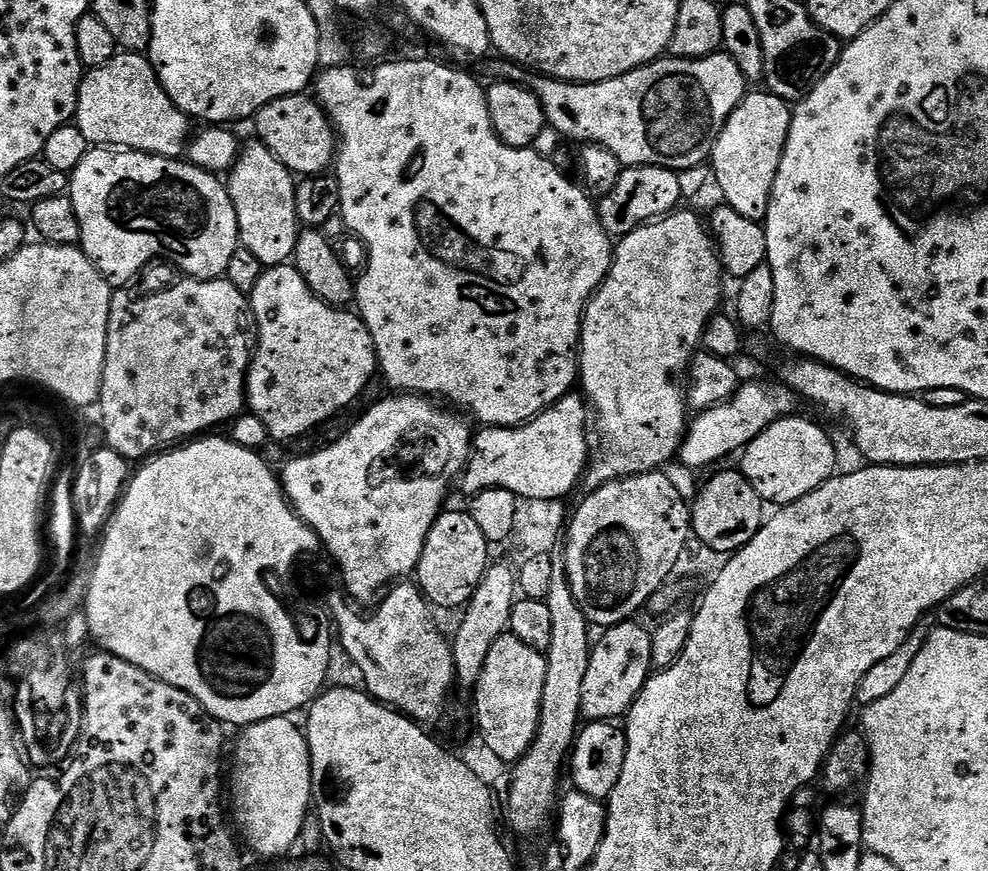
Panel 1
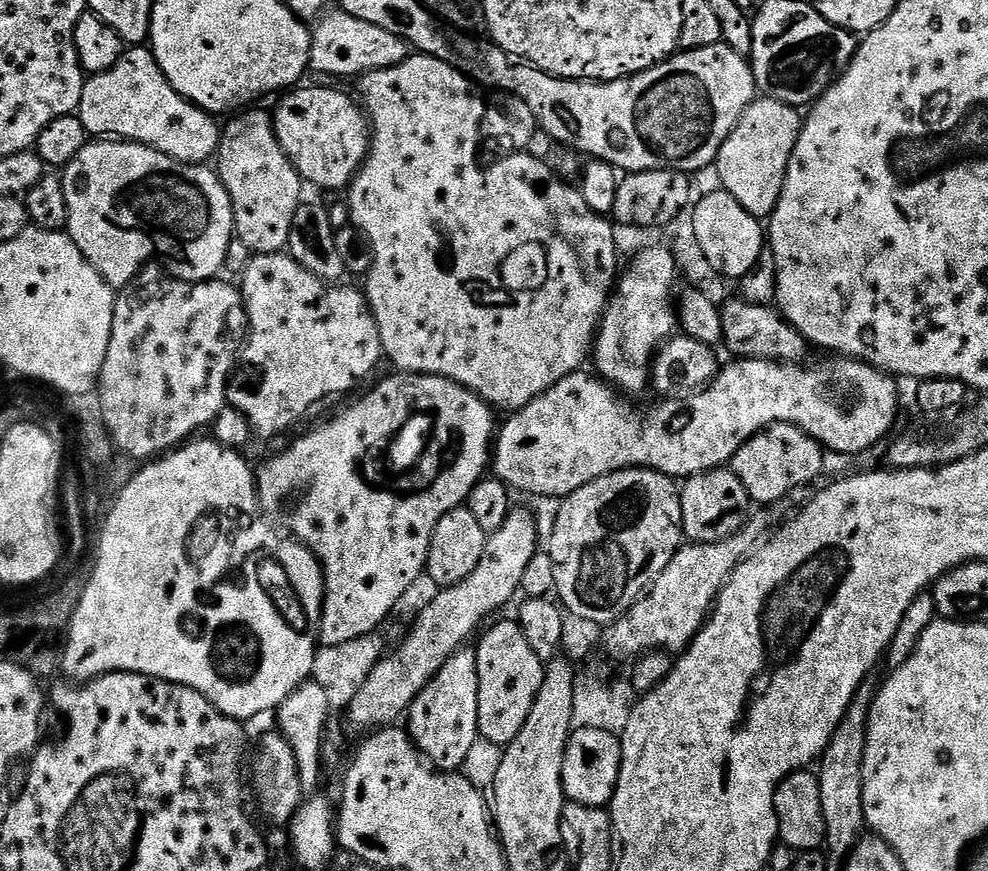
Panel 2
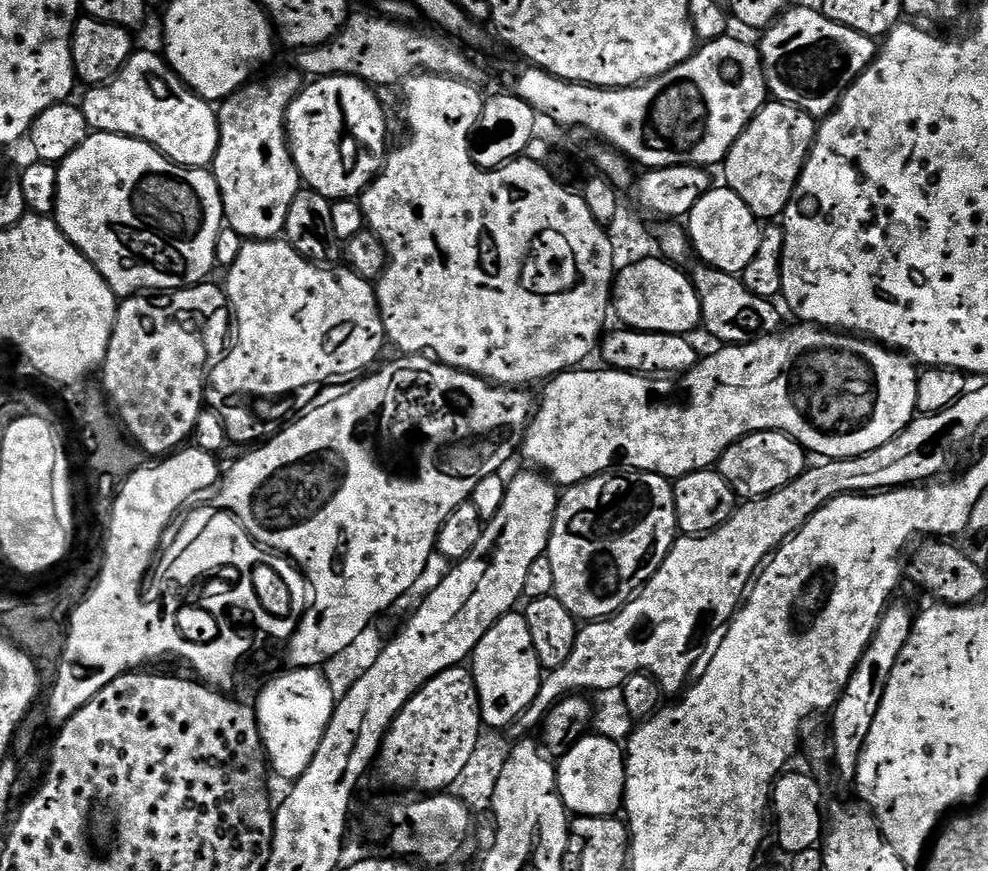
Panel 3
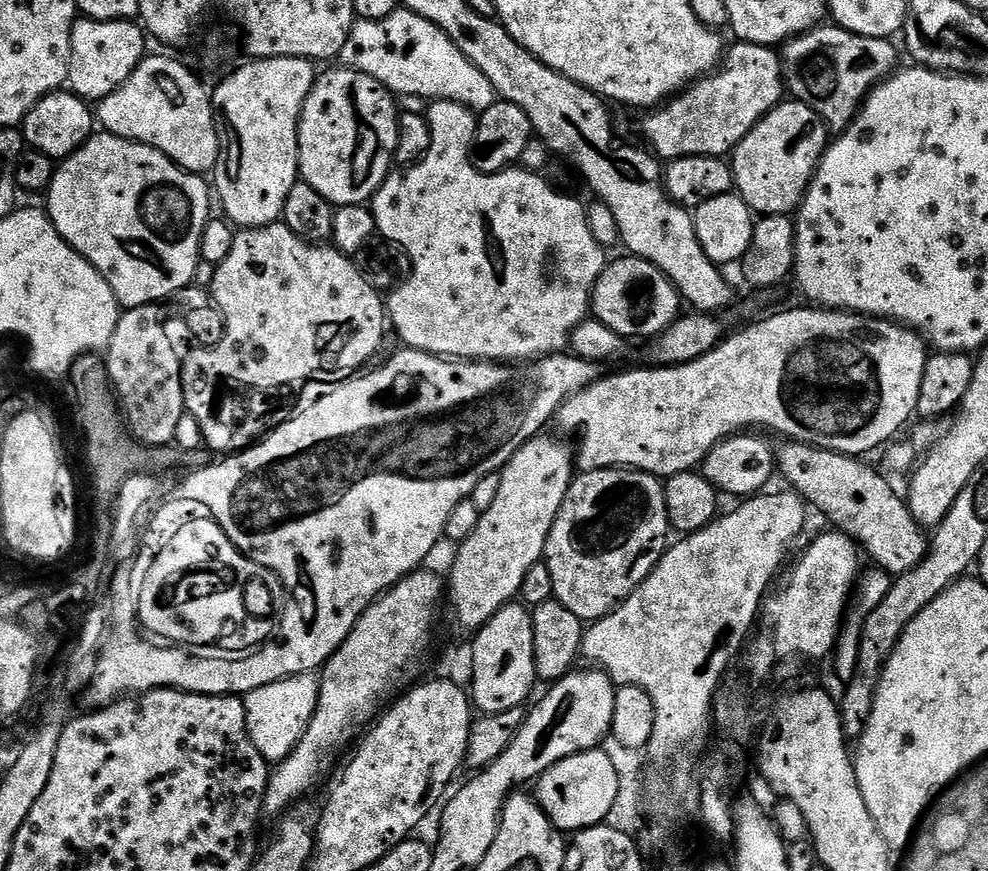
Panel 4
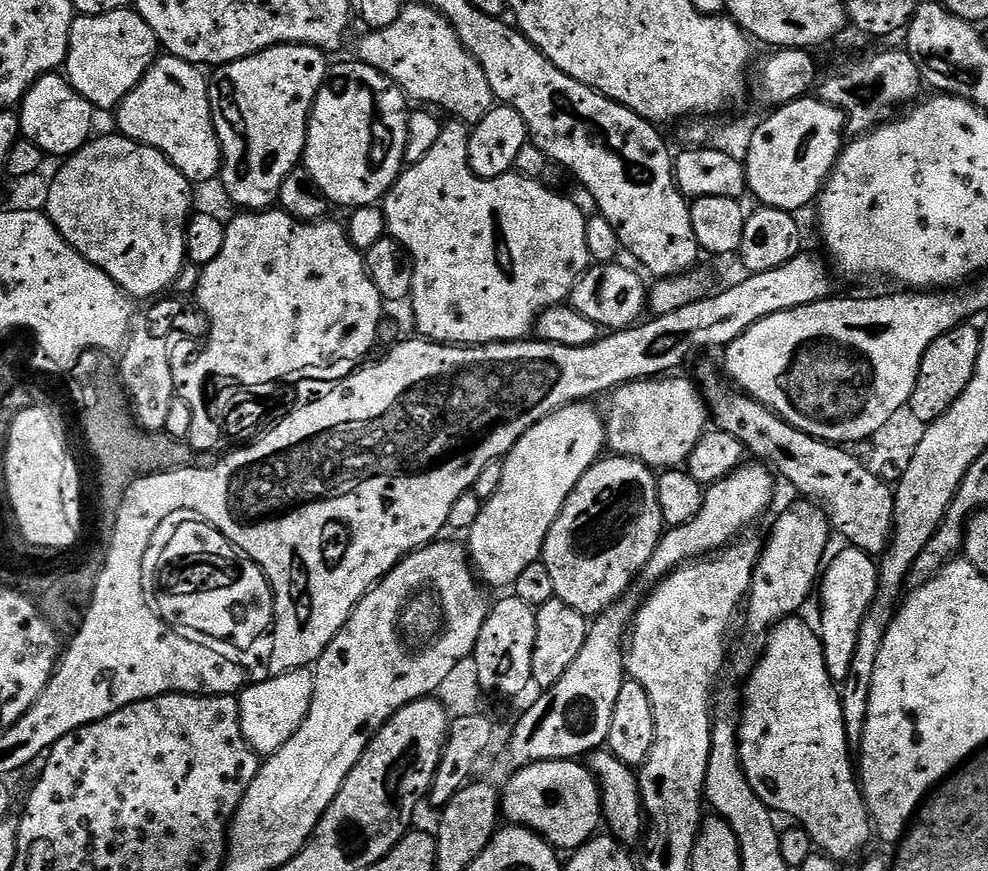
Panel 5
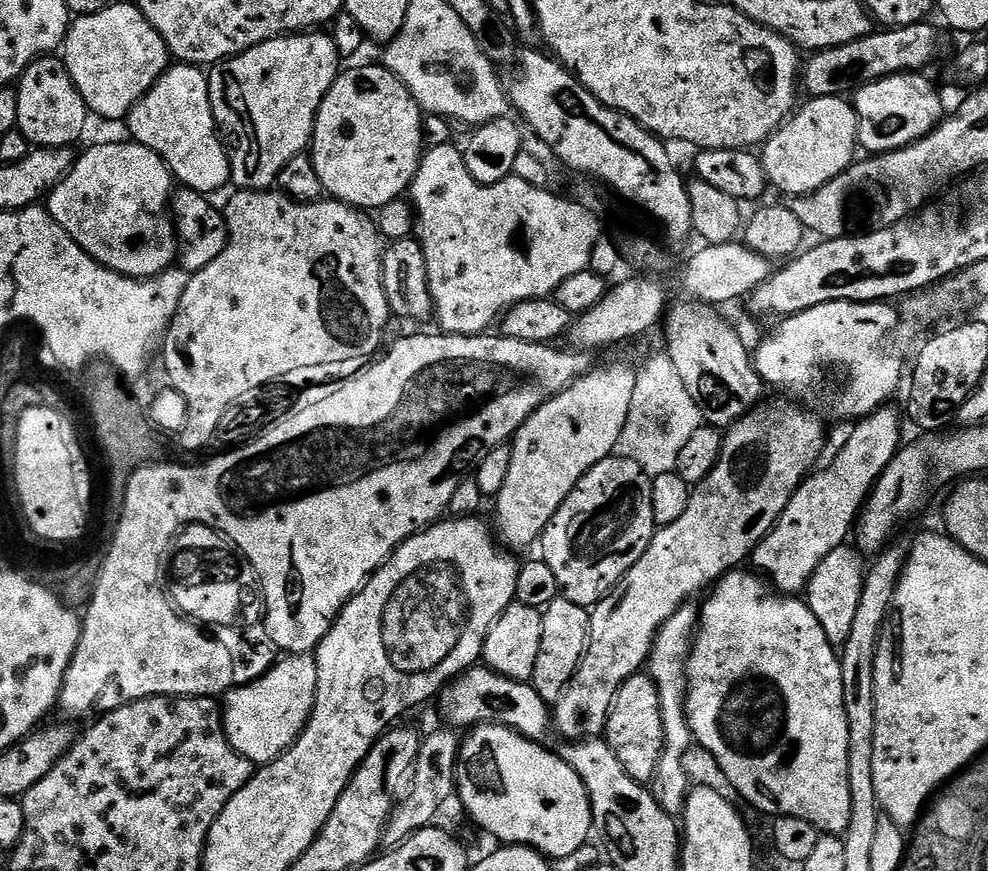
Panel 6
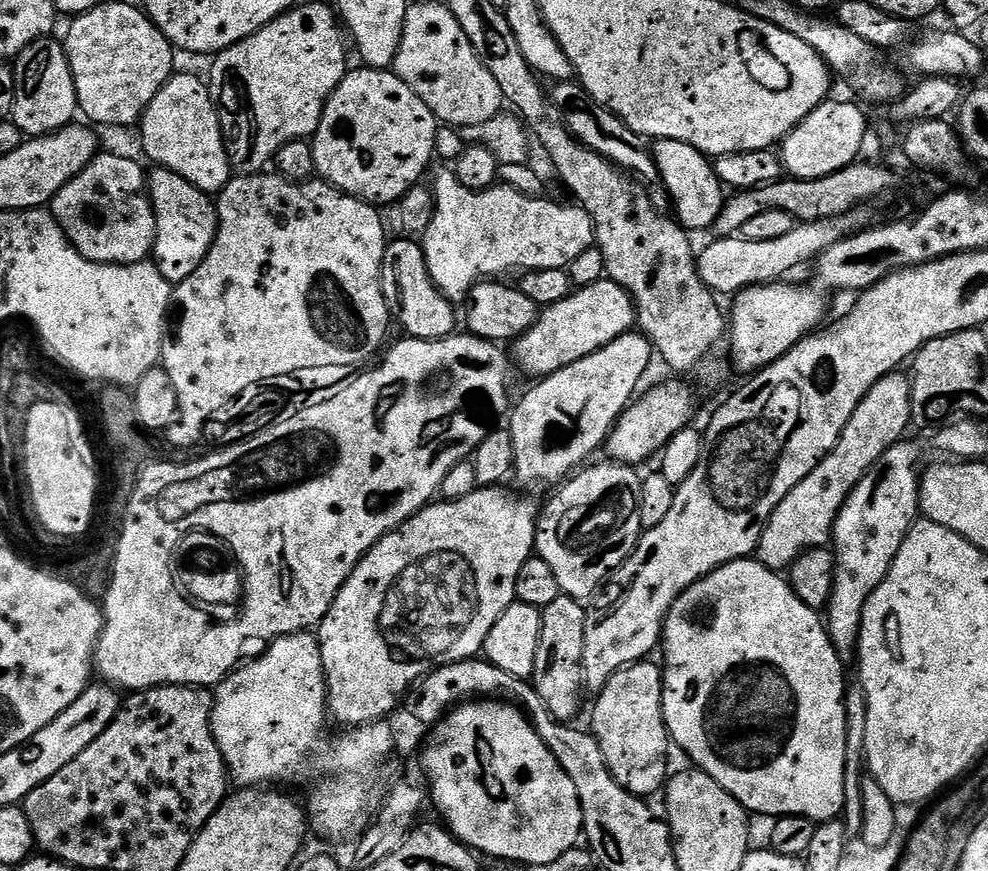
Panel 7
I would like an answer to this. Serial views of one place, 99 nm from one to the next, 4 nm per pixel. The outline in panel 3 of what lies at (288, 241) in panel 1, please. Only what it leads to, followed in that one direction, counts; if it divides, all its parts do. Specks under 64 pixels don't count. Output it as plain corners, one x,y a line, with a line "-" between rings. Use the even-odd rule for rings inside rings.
291,70
292,72
280,72
277,76
272,76
269,80
257,79
255,82
249,82
244,87
240,88
227,100
223,101
218,108
218,119
220,121
220,141
218,142
218,150
216,156
212,159
210,171
215,176
218,182
218,190
222,194
222,206
224,207
224,218
227,227
233,230
240,236
244,237
245,241
249,240
275,240
283,233
286,226
286,214
290,214
290,202
294,202
294,198
302,191
302,181
300,172
296,169
295,162
292,161
292,150
288,146
288,107
294,102
294,98
298,95
302,87
302,76
299,71

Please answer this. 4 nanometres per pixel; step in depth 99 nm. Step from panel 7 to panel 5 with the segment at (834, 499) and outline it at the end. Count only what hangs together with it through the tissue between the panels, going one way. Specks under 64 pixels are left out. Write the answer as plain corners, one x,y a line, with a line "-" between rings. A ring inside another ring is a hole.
800,502
793,508
788,508
776,520
776,525
772,528
772,533
768,536
768,541
763,541
760,549
760,561
756,564
754,578
752,579
752,591
748,593
746,601
746,612
748,608
748,617
744,620
744,633
740,636
740,645
731,653
730,659
726,664
726,676
732,680
747,681
756,665
760,663
760,657
764,654
764,647
768,644
768,636
773,628
782,620
795,617
796,612
808,600
808,595
813,595
818,581
822,575
822,565
825,563
826,555
824,551
828,548
828,532
830,525
828,516
824,509
815,502

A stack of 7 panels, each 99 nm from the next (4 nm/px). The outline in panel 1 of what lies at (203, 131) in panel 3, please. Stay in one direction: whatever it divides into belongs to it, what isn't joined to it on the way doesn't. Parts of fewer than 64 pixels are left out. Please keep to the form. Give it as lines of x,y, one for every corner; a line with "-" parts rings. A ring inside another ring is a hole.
127,50
117,51
116,56
114,58
110,58
110,62
106,62
106,66
98,66
97,68
90,68
85,71
80,82
80,93
78,94
78,106
76,107
74,123
76,127
82,130
82,134
86,139
88,139
89,145
115,146
121,150
148,152
151,156
170,156
173,158
183,157
190,139
190,131
188,132
190,117
184,113
182,109
176,106
175,102
168,97
166,90
163,89
162,82
160,82
158,77
156,77
156,72
149,60
149,57
139,52
130,52

